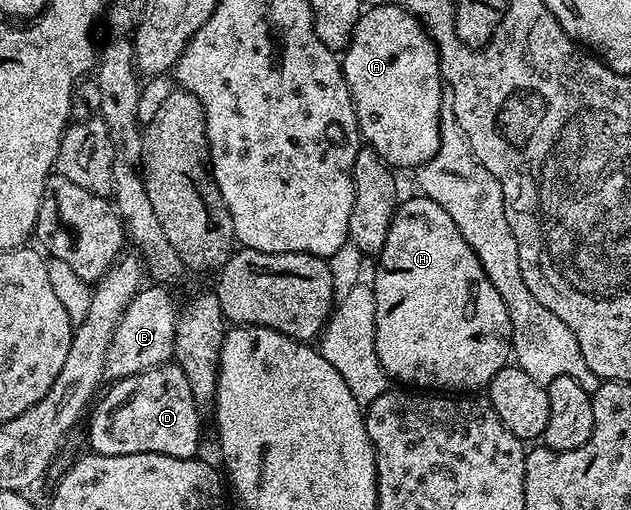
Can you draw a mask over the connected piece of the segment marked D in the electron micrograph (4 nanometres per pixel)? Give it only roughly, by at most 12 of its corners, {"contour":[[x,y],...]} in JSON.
{"contour":[[177,363],[111,382],[88,415],[93,454],[199,454]]}

